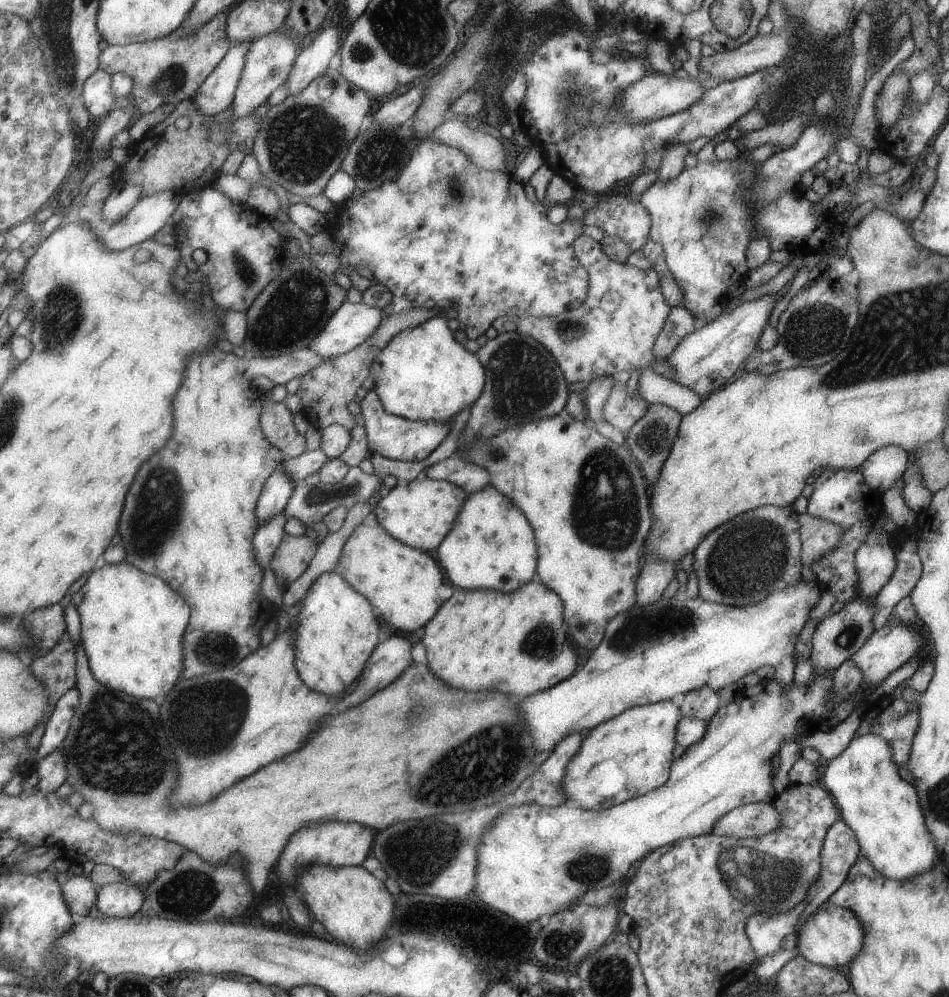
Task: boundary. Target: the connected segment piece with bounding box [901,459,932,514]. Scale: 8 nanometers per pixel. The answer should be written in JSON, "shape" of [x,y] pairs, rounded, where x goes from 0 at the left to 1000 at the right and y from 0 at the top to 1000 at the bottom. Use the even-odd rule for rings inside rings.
{"shape":[[[959,461],[956,470],[952,473],[950,481],[954,484],[949,492],[954,508],[963,513],[963,516],[976,511],[981,504],[982,494],[970,483],[970,473],[966,463],[962,464],[962,461]]]}

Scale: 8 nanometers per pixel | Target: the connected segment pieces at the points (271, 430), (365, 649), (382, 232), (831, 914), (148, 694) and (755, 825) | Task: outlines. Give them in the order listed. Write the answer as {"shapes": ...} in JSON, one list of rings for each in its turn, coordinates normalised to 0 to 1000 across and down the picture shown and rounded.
{"shapes":[[[[281,392],[276,393],[273,427],[279,441],[290,447],[299,460],[320,455],[321,439],[309,428],[306,411],[298,403],[281,401]]],[[[352,573],[338,576],[326,588],[315,616],[307,620],[311,632],[310,670],[315,681],[334,696],[359,698],[383,674],[399,642],[400,621],[395,611]]],[[[453,138],[451,142],[442,142],[435,150],[431,160],[427,162],[425,169],[420,169],[418,177],[397,191],[387,191],[378,195],[372,203],[361,205],[356,211],[357,234],[349,243],[349,251],[345,255],[350,255],[357,263],[356,273],[364,275],[364,268],[368,267],[374,273],[380,269],[387,269],[393,275],[395,283],[406,287],[412,293],[412,314],[420,315],[423,311],[431,311],[437,308],[447,308],[454,311],[454,318],[459,317],[463,312],[470,313],[477,311],[484,324],[483,330],[490,334],[492,340],[502,341],[509,336],[513,329],[517,327],[525,318],[546,319],[551,318],[576,318],[593,314],[597,311],[608,310],[616,301],[620,291],[620,276],[613,266],[608,263],[602,249],[604,241],[613,235],[613,223],[600,223],[594,221],[591,225],[581,225],[576,221],[577,208],[573,203],[557,203],[551,192],[551,185],[543,183],[537,174],[526,173],[526,171],[509,171],[501,166],[486,150],[470,146],[465,142],[458,142]]],[[[867,906],[858,917],[851,918],[844,931],[840,931],[840,953],[848,963],[861,969],[890,974],[895,965],[909,953],[909,929],[897,913]]],[[[129,563],[109,566],[92,578],[92,584],[76,597],[74,606],[81,611],[85,625],[84,642],[96,677],[113,691],[161,703],[172,700],[184,686],[193,670],[193,634],[201,616],[193,600],[163,578],[143,572]]],[[[790,805],[768,812],[751,826],[749,837],[787,842],[821,830],[821,816],[811,805]]]]}

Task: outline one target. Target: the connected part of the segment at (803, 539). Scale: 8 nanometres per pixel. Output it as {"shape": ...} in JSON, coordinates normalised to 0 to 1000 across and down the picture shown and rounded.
{"shape":[[[850,514],[840,518],[843,542],[843,564],[855,570],[863,560],[876,556],[888,540],[884,526],[852,518]]]}

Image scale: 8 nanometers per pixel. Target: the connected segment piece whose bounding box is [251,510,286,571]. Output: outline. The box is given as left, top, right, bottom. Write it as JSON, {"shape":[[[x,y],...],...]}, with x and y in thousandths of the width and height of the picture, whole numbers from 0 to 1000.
{"shape":[[[296,512],[294,516],[290,516],[288,520],[281,520],[281,524],[273,527],[267,540],[264,540],[269,560],[271,560],[277,573],[281,568],[285,568],[286,560],[300,536],[298,533],[300,524],[300,516]]]}

